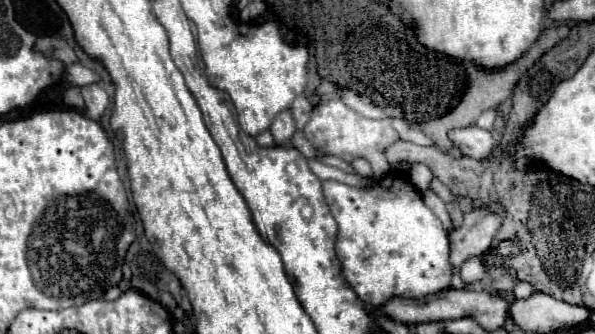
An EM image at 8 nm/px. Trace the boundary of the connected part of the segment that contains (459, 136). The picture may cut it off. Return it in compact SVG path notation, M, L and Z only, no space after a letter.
M464 127L458 131L450 131L450 139L454 139L454 145L456 149L462 151L462 155L480 161L488 159L496 149L496 141L492 133L480 127Z

